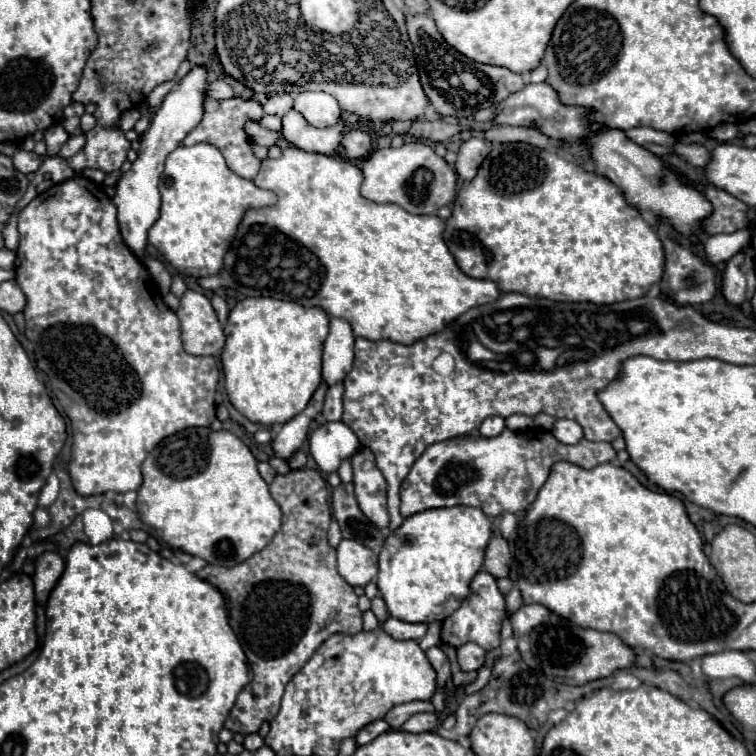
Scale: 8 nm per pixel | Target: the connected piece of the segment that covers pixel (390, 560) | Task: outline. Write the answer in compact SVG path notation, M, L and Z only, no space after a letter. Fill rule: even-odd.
M452 506L418 512L392 532L380 552L378 590L390 616L406 622L442 622L460 608L468 586L482 568L492 522L480 508Z

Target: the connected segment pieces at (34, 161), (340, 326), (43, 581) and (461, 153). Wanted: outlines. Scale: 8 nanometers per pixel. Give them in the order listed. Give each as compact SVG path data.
M16 148L12 162L14 162L14 168L18 168L22 174L30 174L30 172L36 172L40 168L42 158L34 152L26 152L22 148Z
M330 318L330 334L324 342L322 378L328 386L344 380L354 362L354 332L344 318Z
M44 552L42 556L38 556L34 586L36 586L36 600L40 604L46 604L48 594L62 576L62 572L64 572L64 560L58 552Z
M482 136L468 138L458 150L458 160L456 160L456 166L454 166L458 176L464 182L470 182L476 176L482 160L486 156L488 156L488 144L484 142L484 138Z

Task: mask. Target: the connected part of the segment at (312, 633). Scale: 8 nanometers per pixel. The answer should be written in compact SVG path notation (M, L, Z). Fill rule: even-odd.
M304 468L292 470L286 476L276 476L270 484L270 494L282 508L282 528L272 538L272 542L242 564L236 564L232 568L208 564L196 574L198 578L210 582L224 594L226 608L230 614L230 626L236 632L252 668L252 682L244 686L244 690L238 694L230 718L224 724L224 728L242 736L258 732L264 720L270 722L272 716L278 714L286 684L300 670L300 664L304 666L328 636L338 632L358 634L362 630L362 612L356 606L358 596L354 594L354 588L346 584L344 578L338 574L336 550L326 540L332 514L328 506L326 482L320 472Z

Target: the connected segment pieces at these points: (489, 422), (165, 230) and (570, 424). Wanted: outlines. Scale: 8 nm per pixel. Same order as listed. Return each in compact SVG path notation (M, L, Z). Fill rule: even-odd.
M490 416L490 418L486 418L486 420L482 422L480 434L482 434L484 438L492 438L492 436L498 436L504 428L506 428L506 426L504 426L504 418L502 418L502 416Z
M212 144L178 146L174 152L170 152L170 156L166 158L166 168L160 176L158 188L162 194L162 208L160 208L158 222L148 232L148 242L162 254L162 258L176 272L194 276L194 278L212 276L212 274L220 272L224 254L230 248L234 234L238 230L238 224L250 206L262 208L262 206L272 206L276 202L274 192L260 190L258 186L254 186L252 180L246 180L246 178L240 178L238 174L234 174L226 166L220 150L214 148Z
M556 420L552 434L562 442L562 444L576 444L578 440L584 438L582 426L576 420Z

